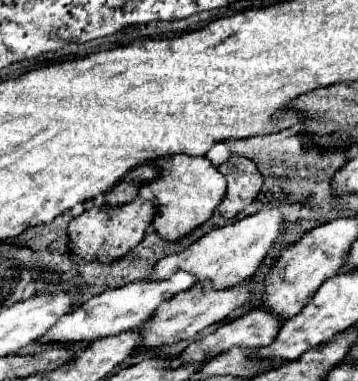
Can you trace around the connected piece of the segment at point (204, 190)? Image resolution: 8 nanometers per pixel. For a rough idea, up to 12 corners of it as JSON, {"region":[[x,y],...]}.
{"region":[[206,157],[154,161],[140,187],[156,233],[180,241],[206,223],[226,179]]}

